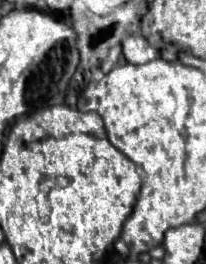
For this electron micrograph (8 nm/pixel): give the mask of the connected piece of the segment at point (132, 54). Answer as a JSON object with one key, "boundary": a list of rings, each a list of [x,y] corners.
{"boundary":[[[130,34],[124,40],[122,40],[122,52],[124,52],[124,58],[128,64],[132,64],[132,62],[144,62],[146,64],[148,60],[154,60],[160,56],[160,52],[156,48],[152,48],[148,44],[148,40],[140,34]]]}

